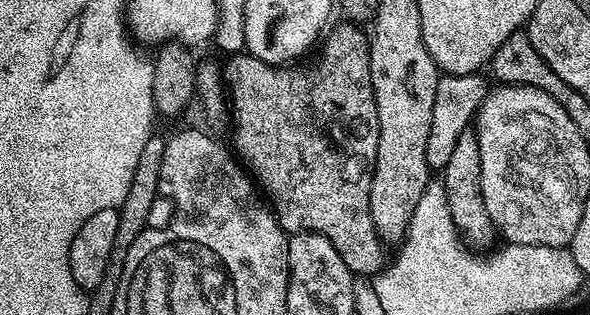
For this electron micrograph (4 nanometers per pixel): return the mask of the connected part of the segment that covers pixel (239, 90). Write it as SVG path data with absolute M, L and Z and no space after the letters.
M345 24L346 26L338 26L334 31L329 31L326 42L326 55L322 58L322 71L318 74L318 79L311 84L306 78L297 78L294 74L289 74L288 69L279 68L278 66L270 66L267 62L262 62L249 52L239 52L231 54L225 60L226 67L222 66L220 74L224 79L225 89L228 91L228 102L234 105L234 146L233 153L236 155L239 163L248 171L251 179L260 187L261 193L268 199L269 205L272 207L274 217L278 219L280 228L286 231L287 235L291 234L319 234L324 236L332 244L332 248L336 248L336 252L340 252L340 260L344 260L344 264L348 264L351 274L361 276L361 274L370 274L369 276L377 276L386 270L388 266L388 258L382 251L383 239L378 233L377 227L374 226L372 220L372 212L369 210L369 189L372 188L372 178L374 165L376 164L377 150L377 108L376 100L373 96L372 88L372 72L370 71L370 44L367 35L363 34L354 24Z

